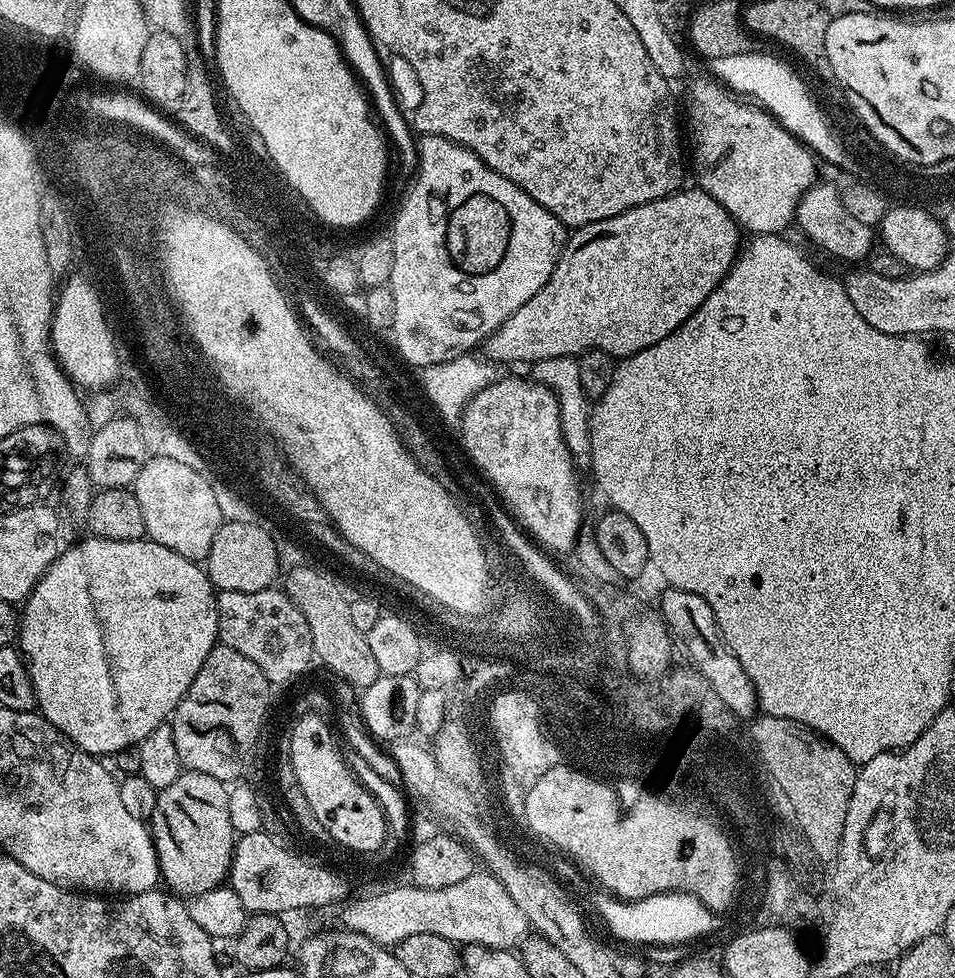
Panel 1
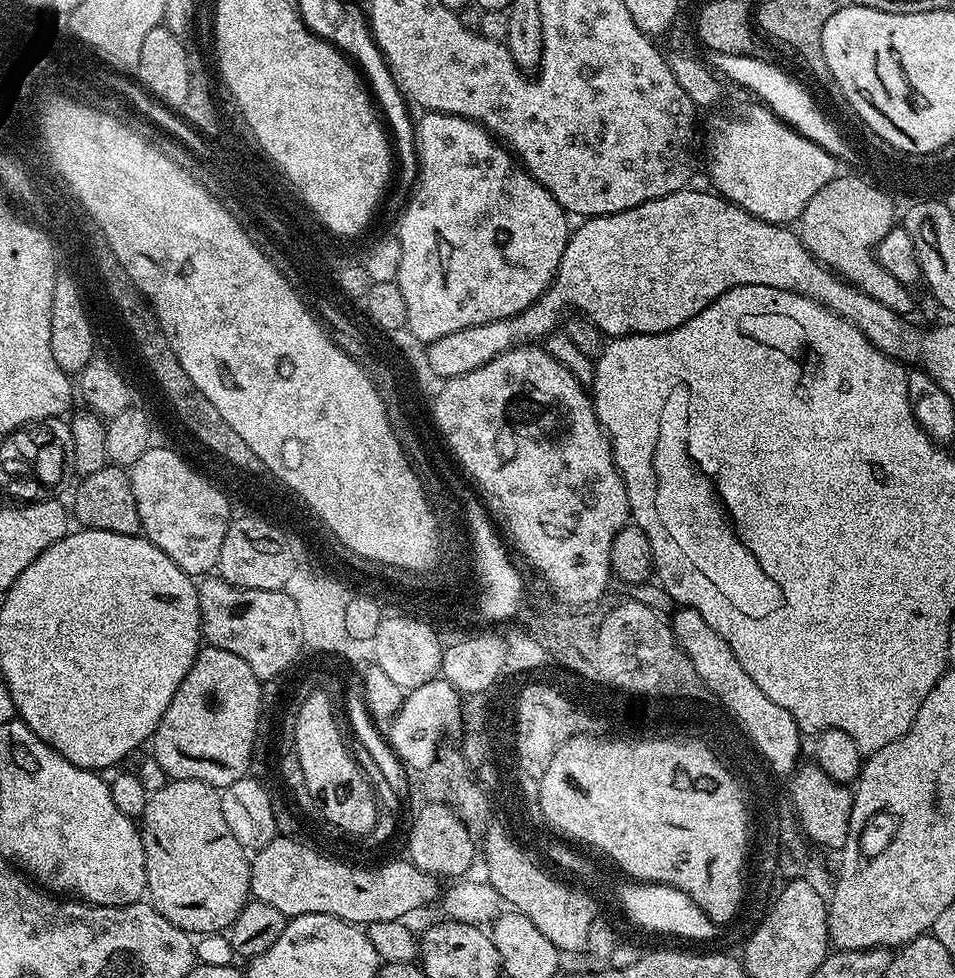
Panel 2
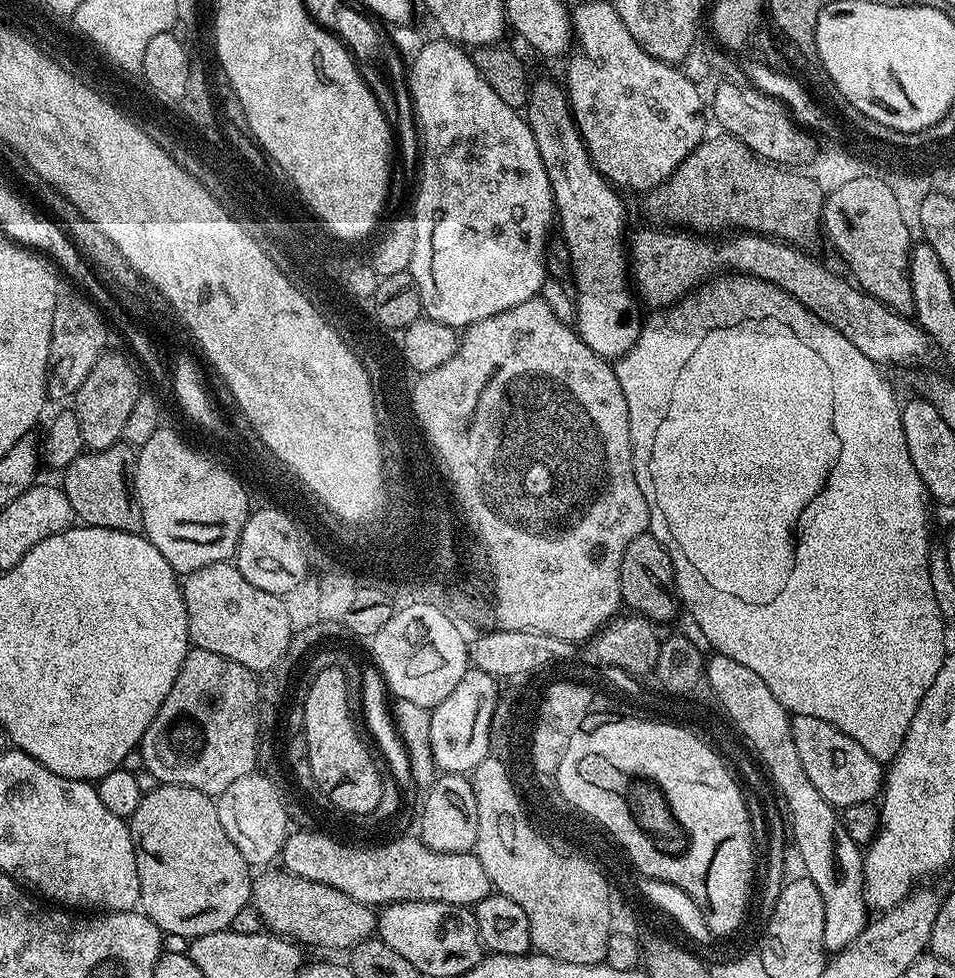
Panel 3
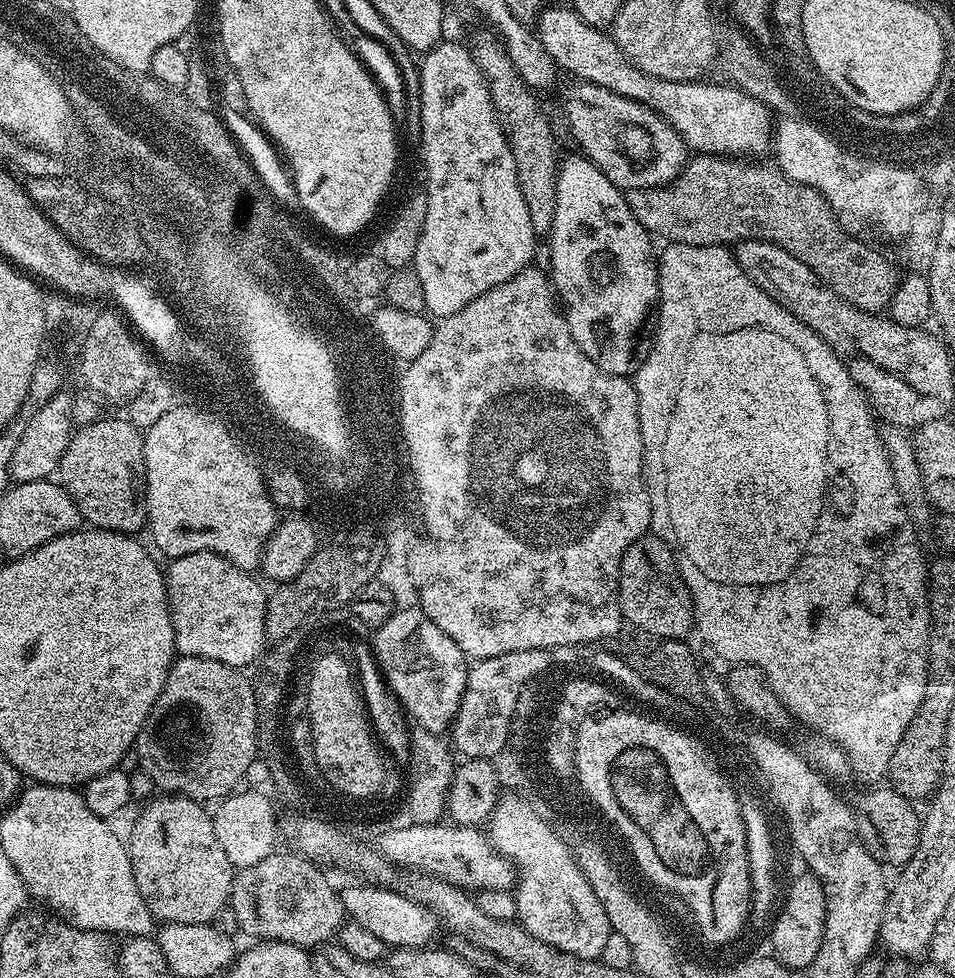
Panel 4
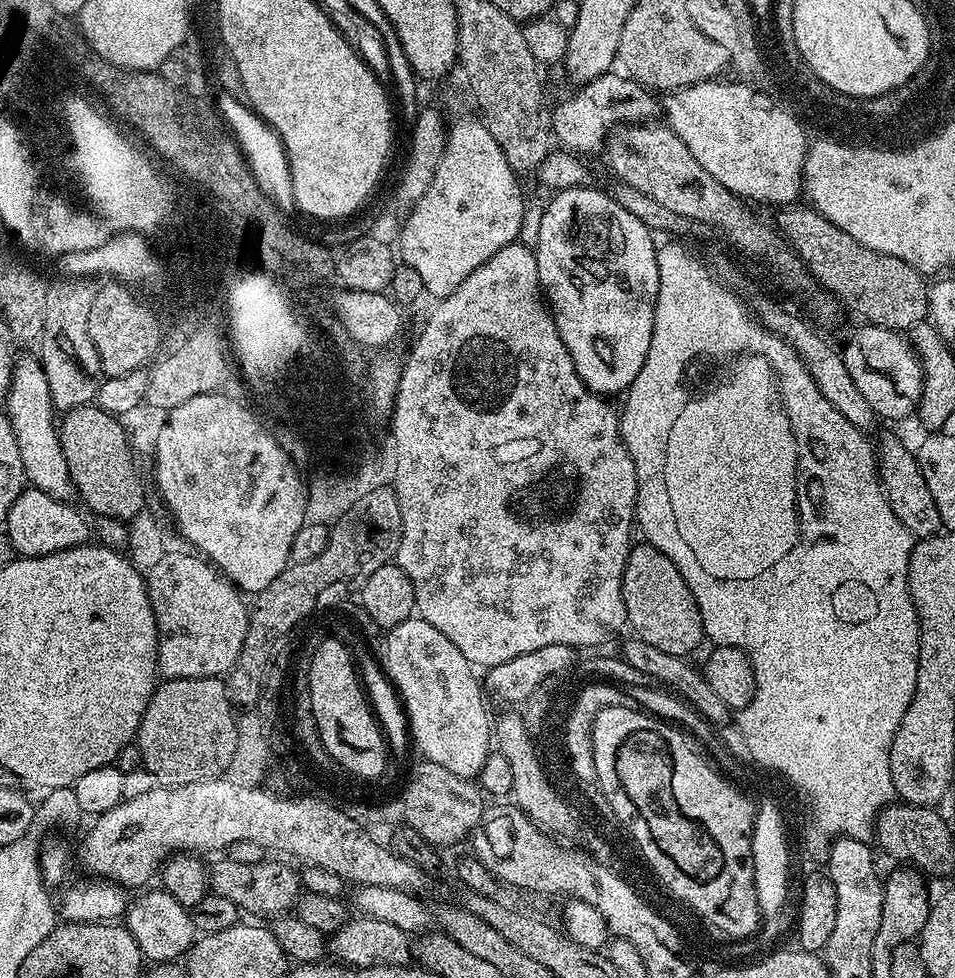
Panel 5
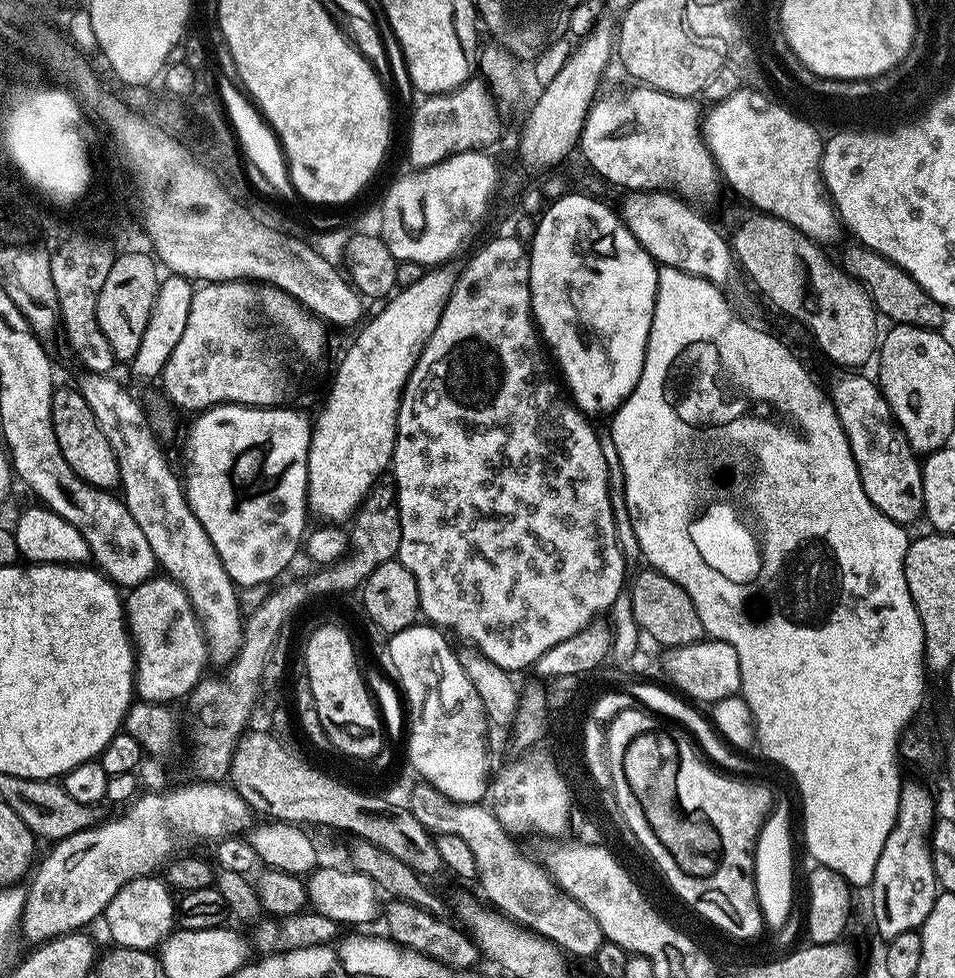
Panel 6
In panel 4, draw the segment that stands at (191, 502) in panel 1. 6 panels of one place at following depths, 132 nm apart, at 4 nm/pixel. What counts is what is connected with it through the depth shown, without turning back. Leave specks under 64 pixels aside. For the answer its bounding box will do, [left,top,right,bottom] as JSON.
[143,406,278,569]

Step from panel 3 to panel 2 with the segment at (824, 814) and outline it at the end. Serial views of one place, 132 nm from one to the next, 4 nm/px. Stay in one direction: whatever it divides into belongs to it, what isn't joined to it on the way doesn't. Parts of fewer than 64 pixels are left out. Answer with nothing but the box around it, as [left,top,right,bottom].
[670,607,802,772]

